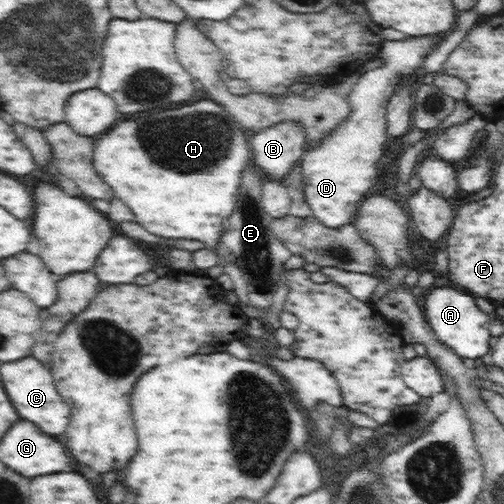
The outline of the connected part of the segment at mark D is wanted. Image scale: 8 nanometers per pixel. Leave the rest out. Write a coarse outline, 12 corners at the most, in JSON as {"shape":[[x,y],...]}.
{"shape":[[439,34],[383,40],[350,116],[302,154],[304,197],[328,228],[352,223],[381,180],[386,112]]}

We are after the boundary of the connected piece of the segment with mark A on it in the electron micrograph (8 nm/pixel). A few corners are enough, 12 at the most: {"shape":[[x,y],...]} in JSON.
{"shape":[[425,290],[426,320],[458,357],[490,352],[490,322],[474,295]]}

